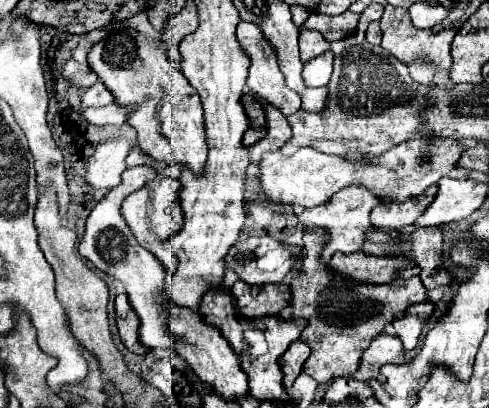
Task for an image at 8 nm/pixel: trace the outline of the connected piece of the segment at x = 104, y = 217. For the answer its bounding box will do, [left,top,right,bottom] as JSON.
[78,165,172,349]

